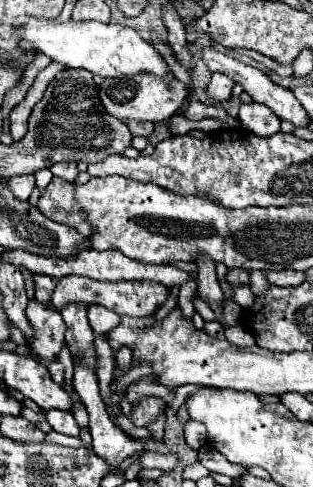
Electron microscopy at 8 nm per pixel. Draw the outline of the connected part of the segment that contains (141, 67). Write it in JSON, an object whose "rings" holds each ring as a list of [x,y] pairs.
{"rings":[[[33,18],[19,28],[21,40],[29,42],[37,52],[43,52],[53,62],[61,62],[67,68],[85,68],[91,74],[99,74],[103,78],[113,76],[131,76],[139,72],[153,72],[161,78],[167,76],[167,64],[163,56],[145,42],[135,28],[121,24],[103,24],[95,20],[57,20],[57,18]]]}

